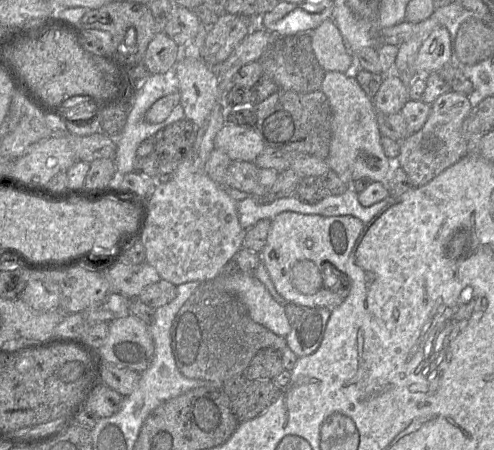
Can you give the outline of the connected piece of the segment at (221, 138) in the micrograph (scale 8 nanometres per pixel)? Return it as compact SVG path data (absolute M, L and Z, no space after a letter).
M224 125L214 139L215 149L226 153L234 161L254 162L265 149L255 127Z

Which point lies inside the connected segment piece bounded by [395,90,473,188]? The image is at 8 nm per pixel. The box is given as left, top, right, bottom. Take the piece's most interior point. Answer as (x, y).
(441, 142)

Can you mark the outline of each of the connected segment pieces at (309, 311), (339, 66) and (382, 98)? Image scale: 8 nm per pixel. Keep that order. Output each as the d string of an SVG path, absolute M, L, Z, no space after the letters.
M306 308L286 336L287 346L296 354L304 357L314 353L322 341L331 310L328 308Z
M332 18L324 20L312 31L311 44L319 64L326 72L354 72L354 57L346 48L343 37Z
M394 73L386 74L382 84L373 98L377 113L400 113L405 103L410 100L408 89L403 81Z

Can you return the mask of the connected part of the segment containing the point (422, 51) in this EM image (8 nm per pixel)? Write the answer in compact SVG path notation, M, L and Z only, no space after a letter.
M439 27L423 40L415 60L415 69L418 77L426 77L450 65L450 61L450 33L445 27Z

